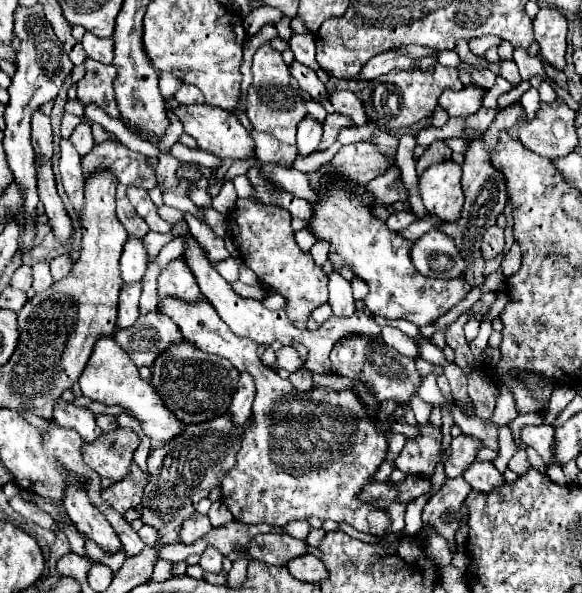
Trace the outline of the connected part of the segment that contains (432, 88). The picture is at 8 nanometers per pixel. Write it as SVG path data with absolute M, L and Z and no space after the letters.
M436 64L432 72L428 70L394 70L390 74L384 74L382 78L374 78L368 82L368 86L362 90L362 102L366 108L366 114L372 122L388 128L388 130L400 130L408 128L422 118L426 118L434 108L444 90L460 90L462 82L458 78L456 68L446 68Z

